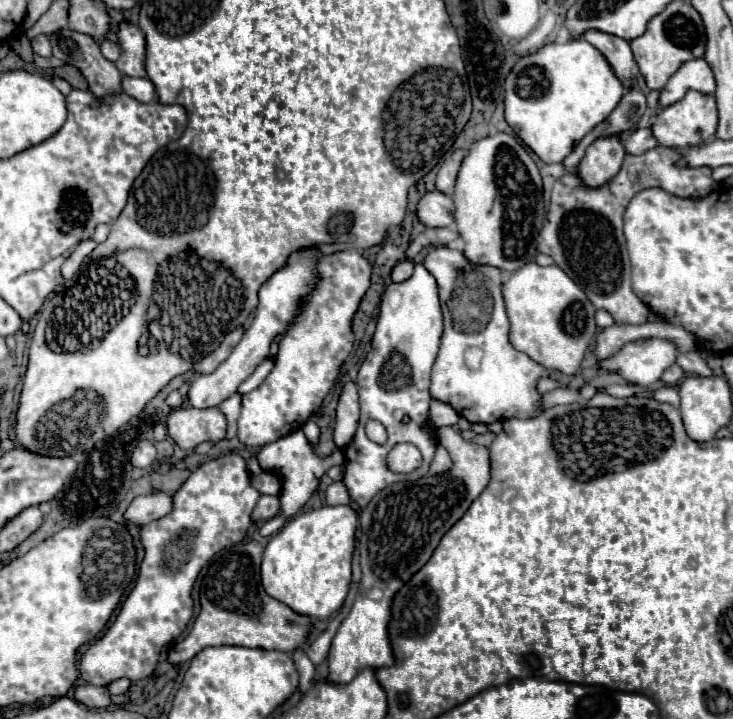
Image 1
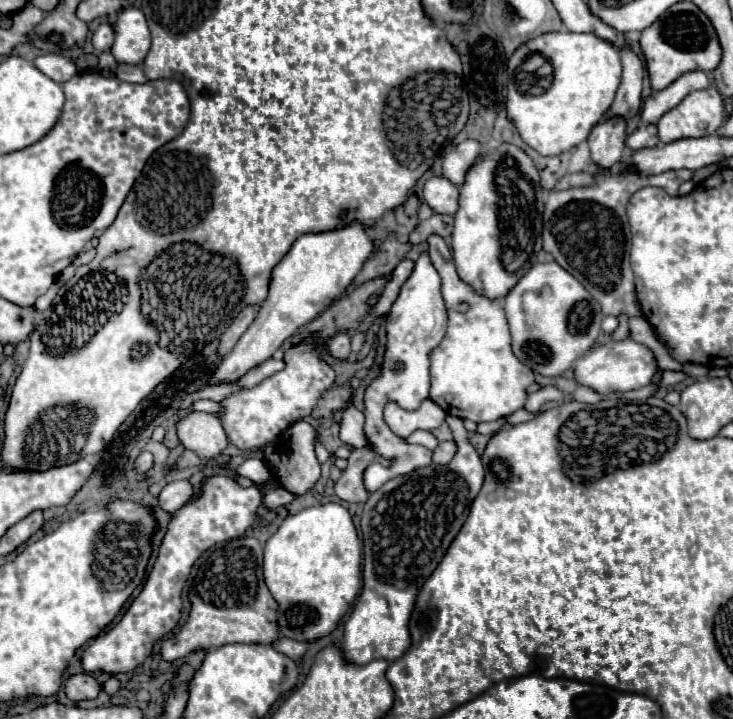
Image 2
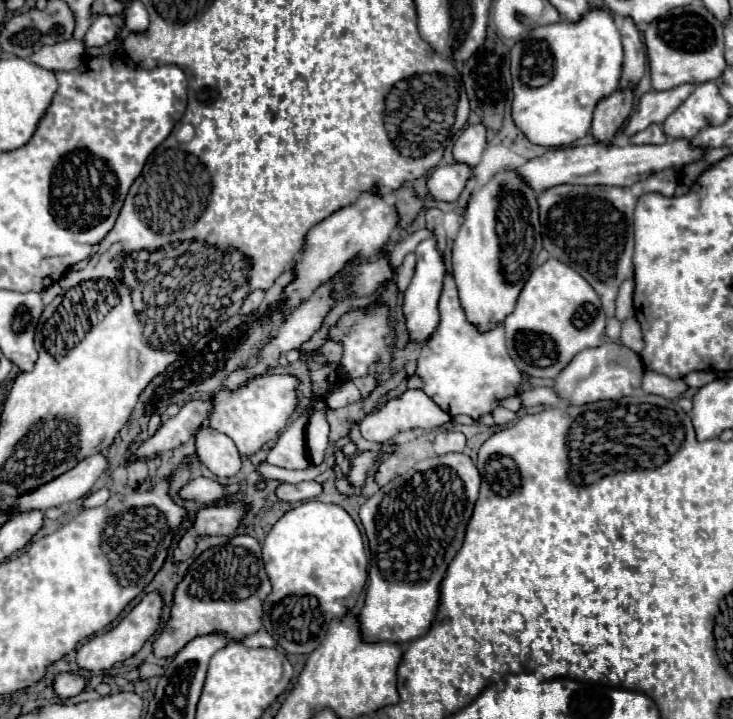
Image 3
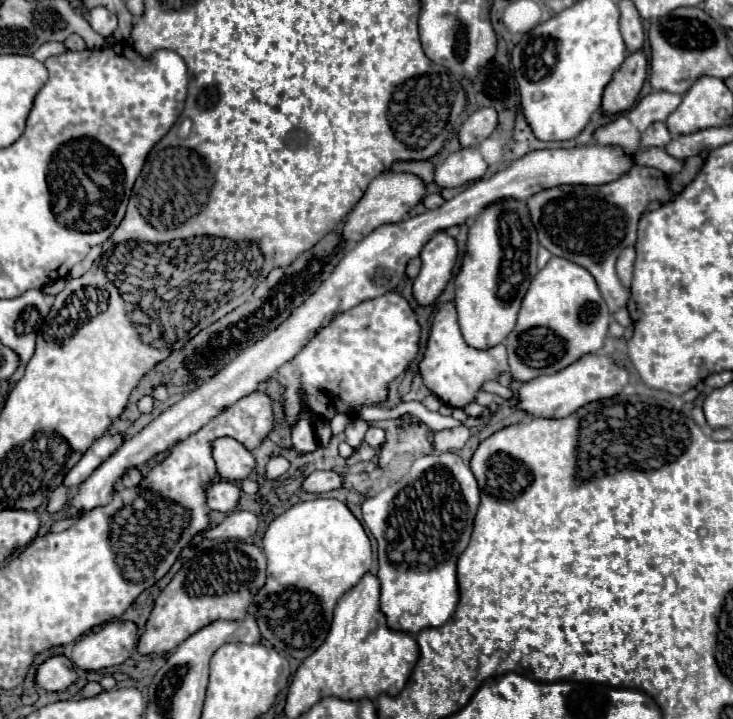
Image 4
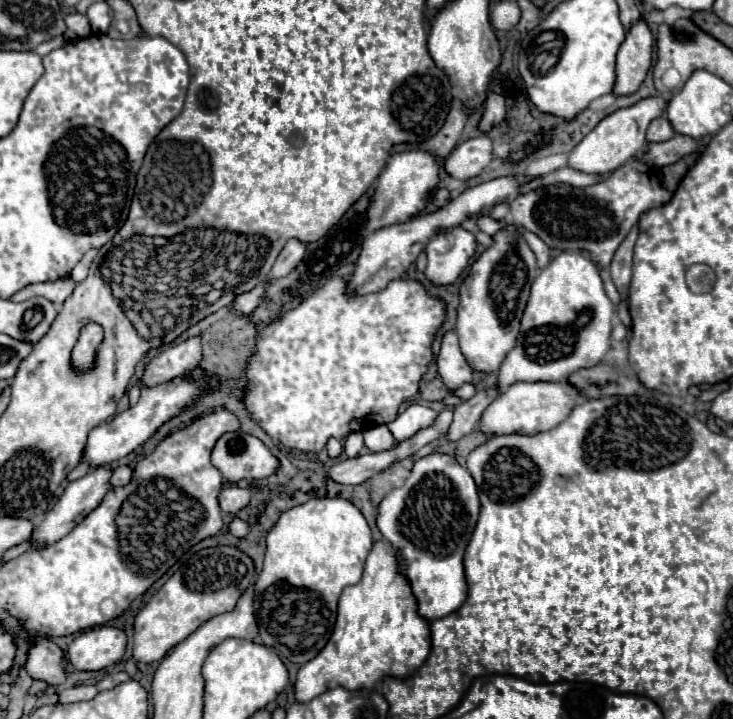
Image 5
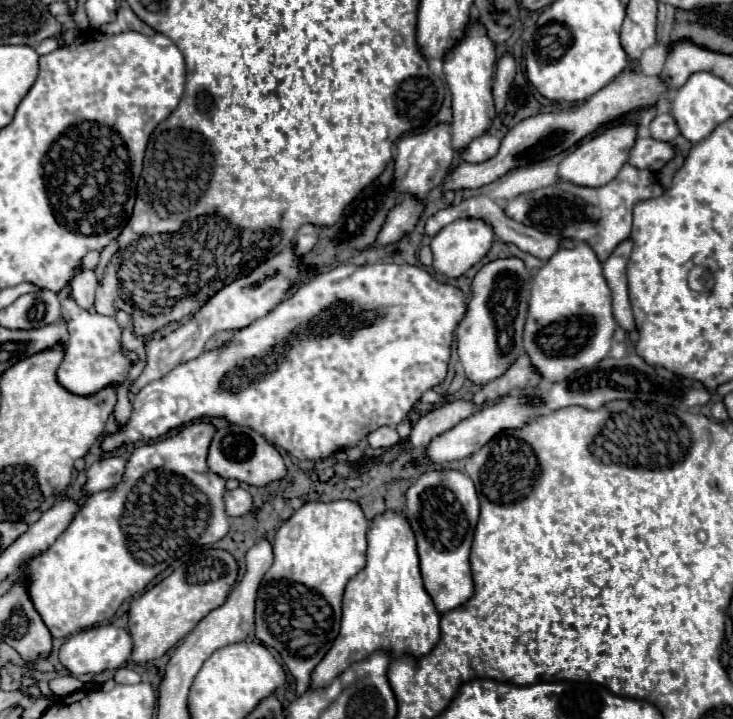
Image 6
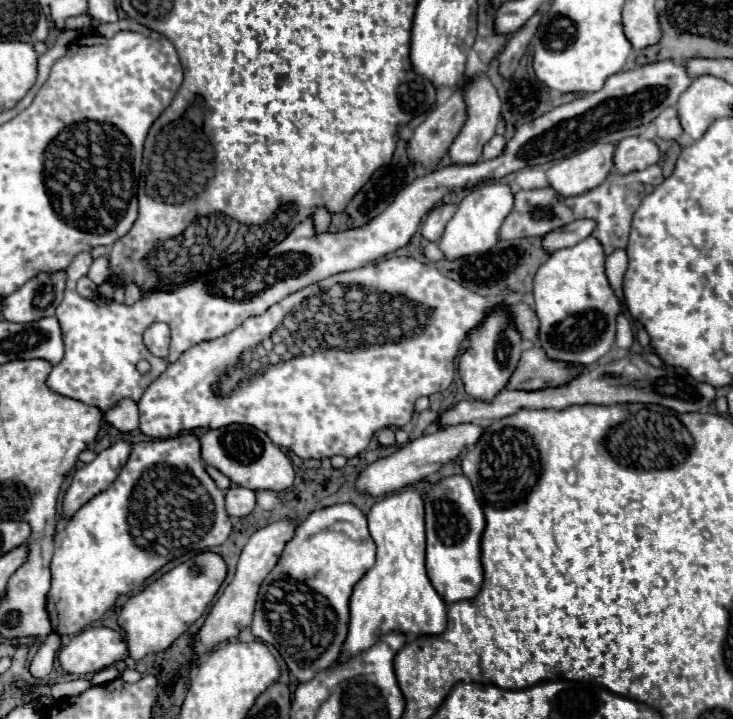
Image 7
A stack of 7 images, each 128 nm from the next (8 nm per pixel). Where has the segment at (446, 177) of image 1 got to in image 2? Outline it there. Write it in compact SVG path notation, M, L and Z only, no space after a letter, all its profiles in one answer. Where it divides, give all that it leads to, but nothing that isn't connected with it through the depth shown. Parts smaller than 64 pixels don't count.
M464 140L460 144L456 144L446 156L444 156L444 176L448 176L448 180L452 180L456 186L464 184L464 178L468 174L468 170L480 160L482 156L482 146L478 140Z

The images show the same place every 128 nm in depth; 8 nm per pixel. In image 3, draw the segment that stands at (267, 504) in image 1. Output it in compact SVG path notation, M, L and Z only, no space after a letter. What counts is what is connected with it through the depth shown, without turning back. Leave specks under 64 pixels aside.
M282 482L276 490L278 498L280 500L286 500L286 502L304 502L304 500L312 500L312 498L318 498L322 494L322 484L320 482L298 482L298 484L288 484L288 482Z

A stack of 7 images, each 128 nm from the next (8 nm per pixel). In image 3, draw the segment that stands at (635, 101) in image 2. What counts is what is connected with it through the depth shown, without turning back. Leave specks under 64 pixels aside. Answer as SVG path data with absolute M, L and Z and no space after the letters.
M632 18L618 20L618 28L622 32L622 46L624 46L624 66L620 86L634 88L646 68L646 50Z

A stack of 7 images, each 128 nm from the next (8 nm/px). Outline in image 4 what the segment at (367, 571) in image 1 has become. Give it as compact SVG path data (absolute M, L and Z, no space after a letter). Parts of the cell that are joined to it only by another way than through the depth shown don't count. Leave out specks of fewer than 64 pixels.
M452 452L418 458L408 476L404 476L402 480L398 480L396 484L388 486L378 496L368 498L362 504L364 522L378 540L378 576L382 582L380 604L392 628L394 624L398 624L400 630L418 634L424 628L442 626L452 616L458 604L456 560L468 546L478 504L480 490L476 478L470 466L466 466L462 458Z

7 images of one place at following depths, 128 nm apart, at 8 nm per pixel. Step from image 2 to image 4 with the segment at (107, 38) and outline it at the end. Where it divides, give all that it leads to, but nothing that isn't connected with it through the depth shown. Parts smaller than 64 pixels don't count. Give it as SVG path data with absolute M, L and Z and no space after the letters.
M94 8L90 14L88 14L88 22L92 24L92 28L100 34L100 36L104 36L104 38L108 38L108 36L112 36L112 32L116 30L116 18L110 18L110 12L106 10L106 8Z

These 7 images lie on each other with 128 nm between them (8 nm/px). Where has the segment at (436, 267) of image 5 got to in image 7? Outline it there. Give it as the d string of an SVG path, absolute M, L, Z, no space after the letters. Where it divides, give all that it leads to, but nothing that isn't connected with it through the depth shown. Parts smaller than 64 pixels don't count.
M492 182L484 184L476 190L472 190L460 204L452 220L446 224L444 236L440 238L438 246L446 254L448 260L454 260L456 256L470 256L476 252L488 252L498 242L498 230L504 222L504 218L514 208L514 192L508 184Z

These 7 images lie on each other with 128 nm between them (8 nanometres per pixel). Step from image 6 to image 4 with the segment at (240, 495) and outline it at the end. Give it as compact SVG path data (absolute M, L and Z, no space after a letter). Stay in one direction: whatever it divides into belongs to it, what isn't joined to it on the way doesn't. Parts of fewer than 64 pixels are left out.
M220 480L208 486L208 508L230 514L240 500L240 488L232 482Z

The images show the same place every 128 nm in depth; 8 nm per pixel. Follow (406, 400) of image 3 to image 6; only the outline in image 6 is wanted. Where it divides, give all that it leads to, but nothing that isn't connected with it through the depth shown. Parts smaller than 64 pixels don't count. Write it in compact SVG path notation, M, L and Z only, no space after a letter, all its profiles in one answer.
M382 426L368 436L368 444L372 448L390 448L398 442L400 442L400 436L398 436L396 428L390 428L390 426Z

